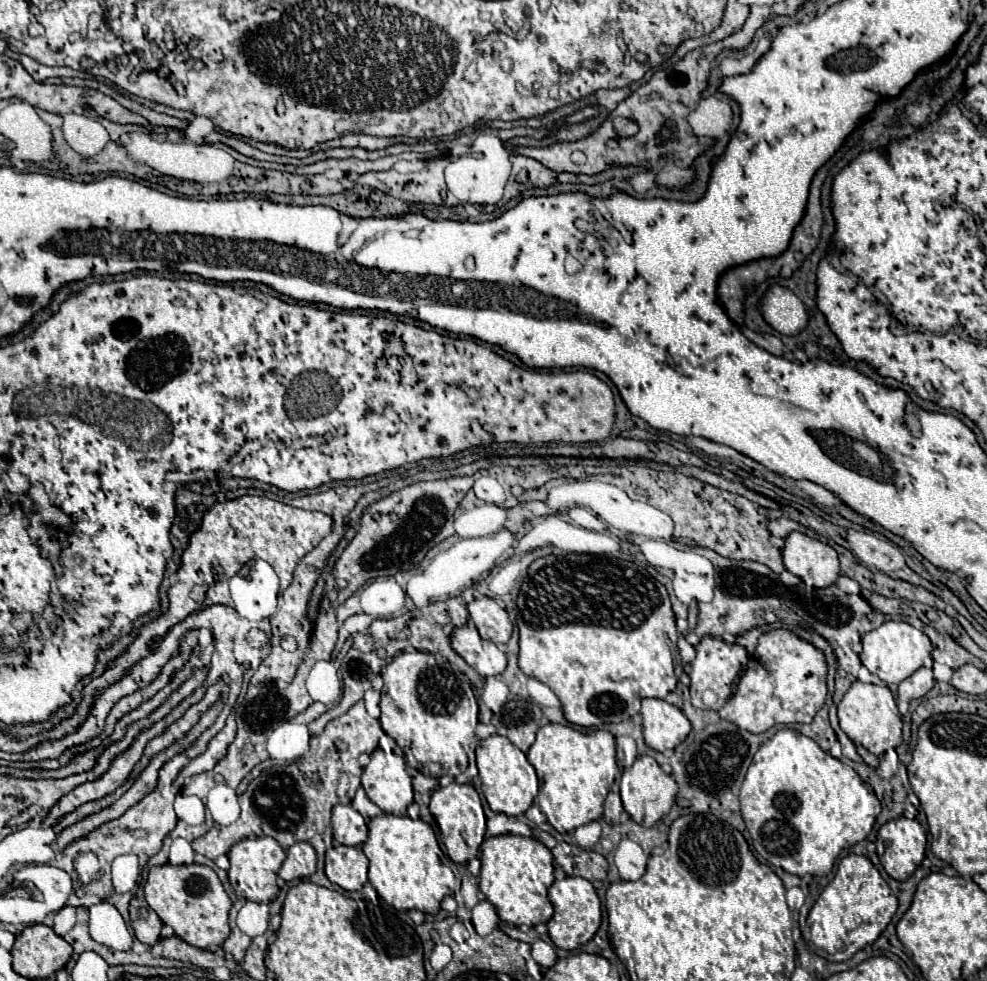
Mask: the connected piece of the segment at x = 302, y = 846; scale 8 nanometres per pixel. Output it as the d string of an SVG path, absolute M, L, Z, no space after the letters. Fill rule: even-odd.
M296 842L288 848L286 860L278 876L286 882L290 880L308 880L316 870L316 852L308 842Z

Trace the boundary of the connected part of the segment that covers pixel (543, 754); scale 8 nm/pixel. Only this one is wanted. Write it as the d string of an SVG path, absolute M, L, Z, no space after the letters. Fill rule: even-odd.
M550 722L540 726L536 742L530 746L526 756L540 780L538 806L542 810L532 805L525 813L530 821L538 825L548 818L558 832L572 832L582 824L602 818L604 798L618 772L616 742L608 730L576 730Z

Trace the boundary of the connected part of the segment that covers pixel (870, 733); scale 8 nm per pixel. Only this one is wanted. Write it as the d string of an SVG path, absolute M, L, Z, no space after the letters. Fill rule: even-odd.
M854 682L838 704L840 728L850 736L854 744L862 744L876 756L882 756L892 748L898 748L902 742L902 714L896 706L896 696L888 686L874 686Z

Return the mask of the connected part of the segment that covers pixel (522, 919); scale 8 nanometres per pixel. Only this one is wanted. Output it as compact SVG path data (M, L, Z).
M490 836L482 842L480 890L494 904L500 920L514 926L536 926L554 914L548 888L554 882L554 856L538 840L526 836Z

